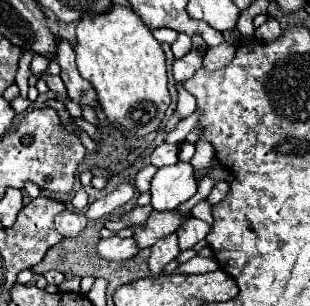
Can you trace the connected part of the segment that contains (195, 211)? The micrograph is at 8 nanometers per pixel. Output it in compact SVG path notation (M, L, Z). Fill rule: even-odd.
M204 199L203 201L195 205L191 211L191 214L207 222L210 226L213 225L214 220L211 214L211 206L207 202L207 199Z

